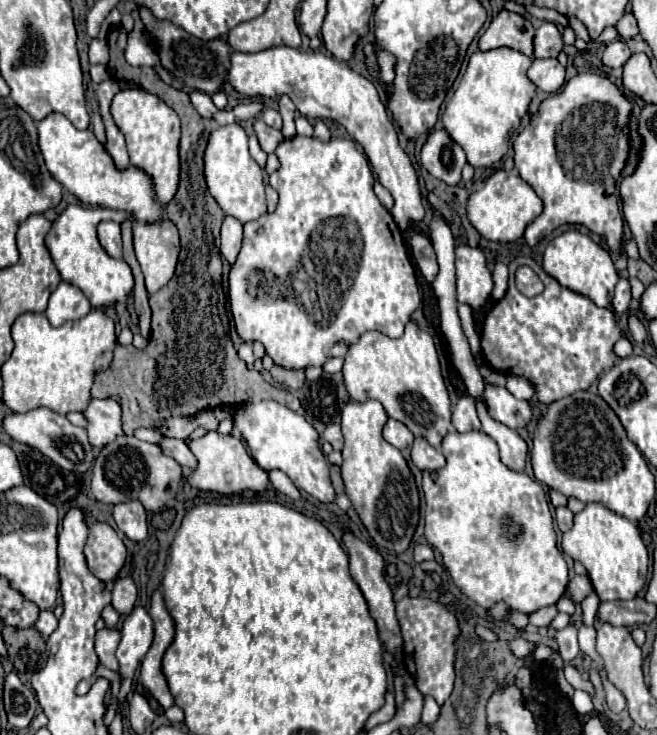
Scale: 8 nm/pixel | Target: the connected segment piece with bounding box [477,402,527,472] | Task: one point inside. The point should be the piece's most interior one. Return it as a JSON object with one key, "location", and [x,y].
{"location":[513,450]}

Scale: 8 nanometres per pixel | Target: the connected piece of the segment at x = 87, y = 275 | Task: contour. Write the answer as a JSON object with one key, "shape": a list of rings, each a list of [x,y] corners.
{"shape":[[[67,206],[67,210],[63,214],[59,214],[59,218],[53,222],[47,238],[45,238],[45,244],[51,252],[51,258],[61,274],[61,278],[77,288],[81,288],[81,292],[87,296],[87,300],[91,302],[93,308],[109,308],[109,306],[115,306],[115,304],[125,304],[131,294],[133,294],[133,272],[129,268],[129,264],[125,264],[125,260],[115,260],[111,258],[99,244],[97,240],[97,224],[99,220],[114,220],[118,223],[123,222],[127,218],[131,218],[131,214],[127,212],[119,212],[115,210],[107,210],[107,208],[85,208],[85,206]]]}

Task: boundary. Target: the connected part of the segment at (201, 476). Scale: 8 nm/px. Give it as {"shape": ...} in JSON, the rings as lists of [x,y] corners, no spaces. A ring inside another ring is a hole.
{"shape":[[[207,432],[203,438],[191,440],[189,448],[197,456],[199,464],[189,474],[187,482],[199,490],[211,490],[211,492],[219,492],[219,494],[237,494],[243,490],[263,492],[269,484],[267,472],[261,466],[257,466],[257,462],[249,456],[243,442],[225,442],[223,434]]]}

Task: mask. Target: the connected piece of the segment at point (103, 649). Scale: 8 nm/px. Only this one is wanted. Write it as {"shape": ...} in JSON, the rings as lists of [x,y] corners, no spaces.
{"shape":[[[103,628],[97,632],[95,652],[99,656],[99,662],[109,670],[119,670],[119,662],[115,658],[115,650],[117,650],[119,640],[121,640],[121,632],[115,628]]]}

